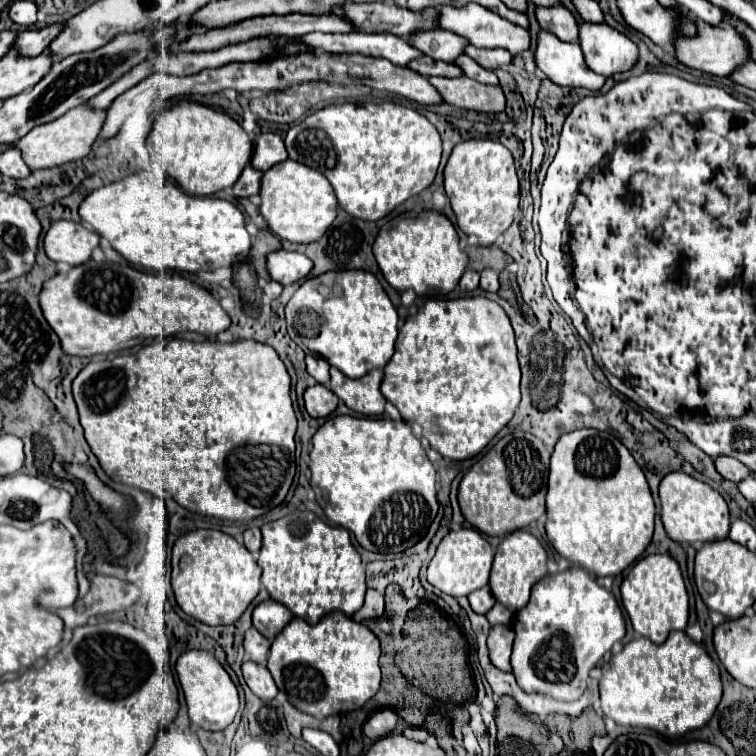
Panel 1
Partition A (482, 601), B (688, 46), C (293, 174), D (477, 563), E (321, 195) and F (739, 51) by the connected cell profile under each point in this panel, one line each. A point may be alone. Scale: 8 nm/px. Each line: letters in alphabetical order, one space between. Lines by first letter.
A
B F
C E
D

